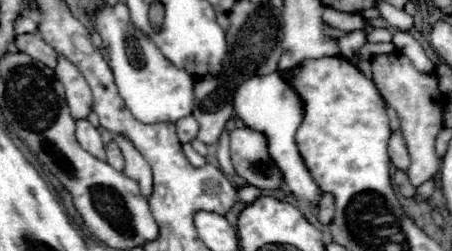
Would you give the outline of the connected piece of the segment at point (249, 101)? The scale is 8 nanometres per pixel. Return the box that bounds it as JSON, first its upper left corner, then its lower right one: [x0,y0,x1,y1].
[233,72,321,204]

